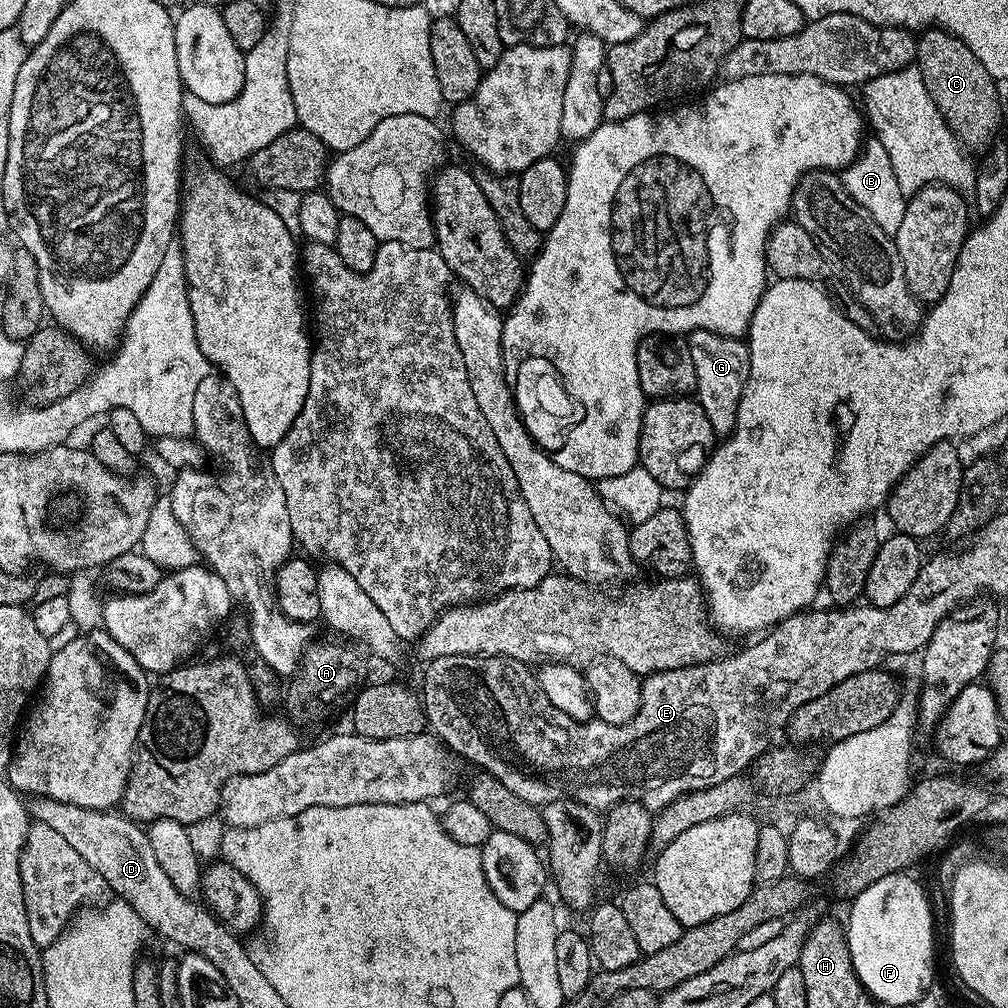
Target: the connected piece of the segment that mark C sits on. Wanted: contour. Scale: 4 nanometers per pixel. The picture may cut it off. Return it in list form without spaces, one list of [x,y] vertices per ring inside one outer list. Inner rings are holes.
[[[929,26],[919,33],[914,64],[920,69],[922,82],[926,82],[934,106],[938,106],[961,145],[968,150],[973,148],[976,152],[987,153],[993,147],[996,123],[1000,120],[1000,96],[996,93],[997,81],[992,79],[986,66],[974,58],[974,50],[954,34]]]

